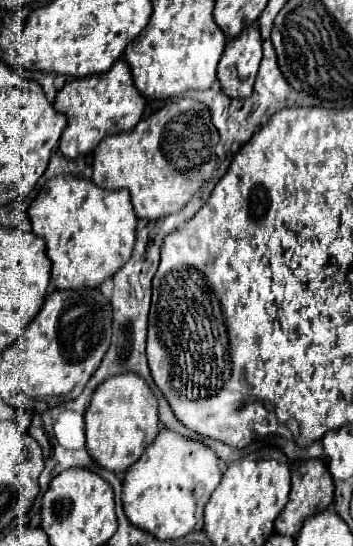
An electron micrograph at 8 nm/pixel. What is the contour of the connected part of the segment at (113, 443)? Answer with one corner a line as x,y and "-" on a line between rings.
117,374
107,378
91,398
85,412
85,434
87,450
95,462
111,472
125,472
133,462
139,460
143,450
155,440
159,414
157,398
143,378
137,374

